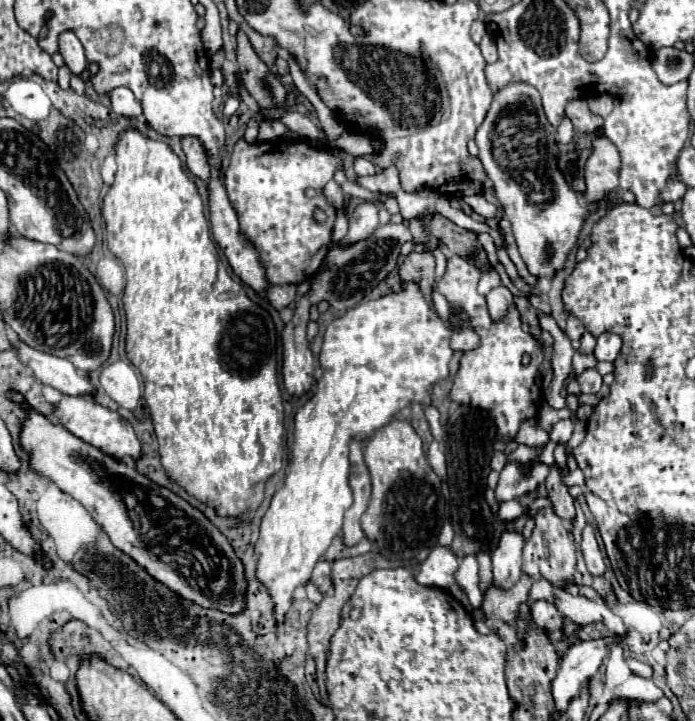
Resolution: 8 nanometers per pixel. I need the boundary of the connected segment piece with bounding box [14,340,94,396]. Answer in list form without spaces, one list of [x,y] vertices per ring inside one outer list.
[[[18,340],[14,344],[14,348],[22,362],[26,358],[26,366],[34,372],[34,376],[42,384],[48,384],[48,386],[60,390],[62,394],[70,394],[70,396],[94,394],[94,386],[90,384],[90,380],[84,374],[80,374],[72,366],[72,362],[68,362],[66,358],[38,352],[38,350],[30,348],[28,344],[24,344],[22,340]]]

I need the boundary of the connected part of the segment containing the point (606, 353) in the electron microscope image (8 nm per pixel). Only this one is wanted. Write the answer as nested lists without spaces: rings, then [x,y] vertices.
[[[602,334],[598,336],[598,344],[594,350],[594,356],[598,360],[606,360],[606,362],[614,362],[616,356],[620,354],[622,348],[622,340],[616,334]]]

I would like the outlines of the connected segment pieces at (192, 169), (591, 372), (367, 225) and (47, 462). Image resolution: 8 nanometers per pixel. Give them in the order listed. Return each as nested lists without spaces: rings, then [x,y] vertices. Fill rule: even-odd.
[[[184,138],[182,140],[182,150],[186,154],[186,168],[190,174],[208,180],[210,178],[210,166],[208,166],[208,154],[200,146],[198,138]]]
[[[588,368],[578,376],[578,382],[584,394],[598,394],[602,386],[602,376],[596,372],[596,368]]]
[[[362,202],[350,214],[348,234],[340,242],[334,242],[334,246],[348,248],[348,246],[352,246],[352,244],[356,244],[360,240],[366,240],[366,238],[372,236],[376,226],[378,226],[378,208],[376,208],[376,204]]]
[[[8,390],[6,396],[10,402],[24,408],[28,414],[22,420],[20,446],[28,454],[30,468],[36,474],[54,482],[60,490],[64,490],[72,498],[76,498],[88,510],[88,514],[98,522],[98,526],[108,534],[108,538],[112,540],[114,546],[120,546],[120,550],[124,550],[130,558],[134,558],[140,566],[144,566],[152,574],[152,578],[156,578],[158,582],[164,582],[172,592],[180,594],[182,598],[188,598],[188,600],[196,602],[198,606],[224,610],[228,614],[238,614],[242,610],[242,606],[244,606],[242,598],[244,598],[244,590],[246,590],[244,566],[242,566],[240,558],[234,554],[228,540],[212,526],[212,522],[200,510],[190,506],[184,498],[176,496],[168,488],[162,488],[156,482],[152,482],[150,478],[146,478],[144,474],[140,474],[132,464],[116,460],[116,458],[100,452],[98,448],[94,448],[88,442],[70,434],[64,426],[54,424],[50,418],[42,416],[34,408],[30,408],[26,404],[26,398],[20,392]]]

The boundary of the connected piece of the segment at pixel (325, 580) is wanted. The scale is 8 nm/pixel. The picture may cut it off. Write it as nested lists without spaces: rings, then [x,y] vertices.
[[[320,560],[312,572],[312,582],[318,586],[318,590],[322,594],[328,594],[330,592],[330,586],[332,586],[332,578],[330,578],[330,572],[332,572],[332,562],[326,562],[326,560]]]

